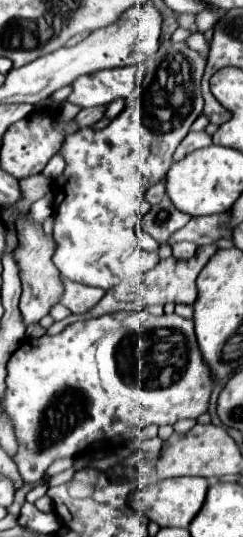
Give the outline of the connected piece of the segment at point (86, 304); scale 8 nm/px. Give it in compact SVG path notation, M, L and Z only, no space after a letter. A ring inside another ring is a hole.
M63 279L63 285L65 285L65 293L61 297L61 303L65 307L69 307L73 313L89 311L105 295L103 289L87 287L87 285L81 285L81 283L73 283L69 279Z

